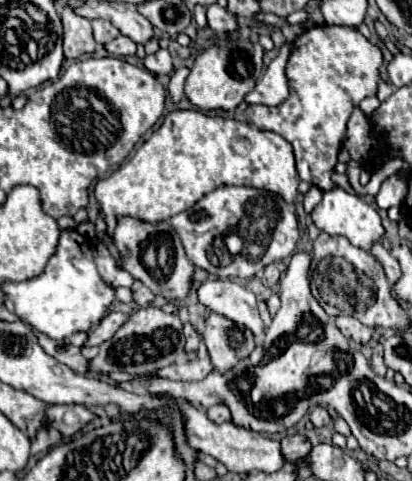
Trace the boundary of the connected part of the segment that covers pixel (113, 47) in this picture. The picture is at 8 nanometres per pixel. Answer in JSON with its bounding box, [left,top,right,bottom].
[105,35,135,57]

